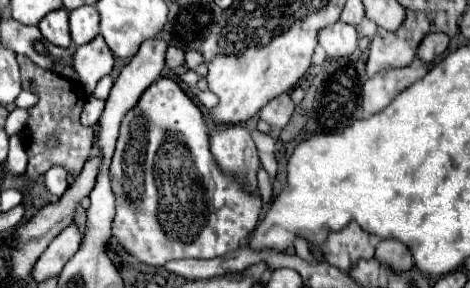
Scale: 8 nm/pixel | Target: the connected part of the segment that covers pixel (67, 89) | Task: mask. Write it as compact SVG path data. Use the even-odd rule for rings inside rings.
M18 55L16 59L20 65L20 73L22 73L22 89L38 91L38 95L40 95L38 105L32 109L28 127L24 129L26 137L30 139L30 141L26 141L26 153L28 153L26 175L28 175L28 179L34 183L40 175L44 175L54 165L62 165L68 169L70 175L78 175L90 155L92 145L94 145L94 129L82 127L82 123L80 123L80 111L86 101L82 85L78 81L70 81L62 75L56 75L52 71L38 69L38 65L34 65L28 57ZM48 135L56 135L56 139L58 139L58 145L54 149L46 149L46 145L44 145Z

